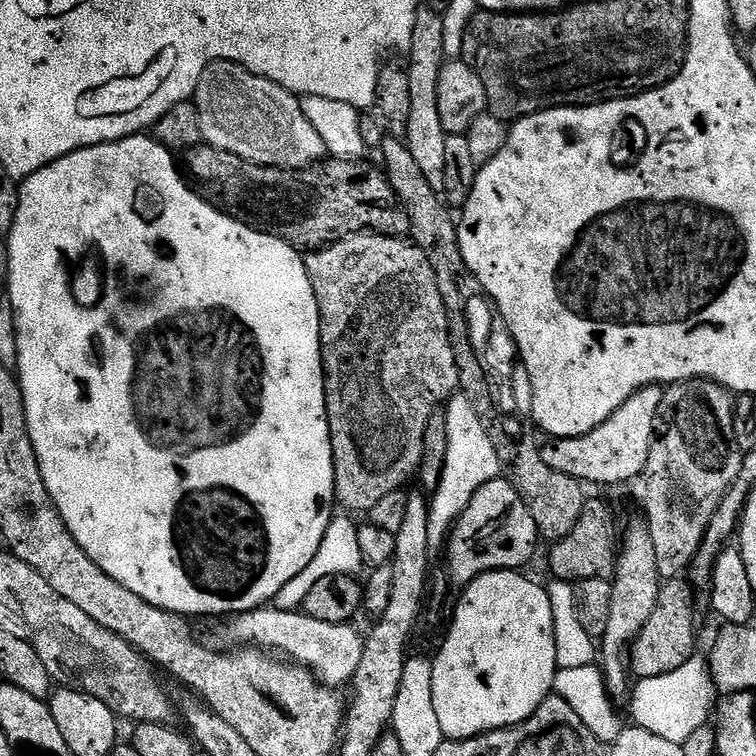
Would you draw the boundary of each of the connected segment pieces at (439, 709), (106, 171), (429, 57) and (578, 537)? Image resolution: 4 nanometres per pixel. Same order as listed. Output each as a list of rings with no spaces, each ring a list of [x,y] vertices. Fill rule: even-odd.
[[[520,570],[483,572],[463,589],[452,625],[444,636],[440,653],[434,656],[433,704],[439,725],[449,740],[469,740],[499,728],[526,722],[556,687],[554,610],[550,610],[548,589],[535,584]]]
[[[148,134],[127,136],[114,142],[99,144],[93,148],[83,148],[74,154],[66,154],[54,162],[50,162],[33,176],[27,176],[19,185],[20,197],[18,210],[14,218],[14,226],[6,234],[8,242],[8,287],[7,299],[16,315],[16,345],[18,358],[14,369],[24,395],[26,406],[26,422],[30,430],[30,442],[34,446],[34,454],[38,458],[38,466],[42,470],[42,482],[46,482],[46,490],[70,534],[74,534],[74,542],[90,554],[90,558],[114,582],[126,586],[130,594],[138,594],[150,606],[160,608],[163,612],[177,612],[179,616],[224,616],[253,612],[256,608],[271,605],[272,599],[290,582],[290,578],[298,578],[310,562],[314,562],[314,554],[318,554],[318,546],[322,546],[322,538],[326,538],[326,530],[330,526],[336,504],[334,490],[334,458],[330,442],[330,426],[326,414],[326,390],[324,389],[324,363],[320,353],[320,315],[318,314],[318,298],[314,298],[314,286],[310,286],[310,278],[306,274],[304,256],[290,247],[286,242],[274,238],[265,232],[259,232],[227,216],[219,208],[209,204],[195,187],[182,175],[178,160],[158,141]]]
[[[417,7],[414,14],[414,30],[410,34],[410,46],[406,50],[408,64],[406,71],[410,82],[410,116],[402,126],[402,136],[408,145],[414,163],[422,170],[426,182],[437,190],[443,189],[446,168],[446,138],[442,120],[438,118],[438,74],[446,62],[444,39],[448,32],[444,29],[445,17],[429,8]]]
[[[589,499],[585,503],[574,530],[570,530],[570,534],[566,534],[566,538],[555,541],[551,548],[552,553],[548,556],[548,568],[553,572],[551,575],[555,579],[567,580],[569,582],[589,580],[590,578],[611,580],[616,574],[616,558],[618,555],[618,528],[616,532],[616,516],[612,513],[611,506],[604,500]]]

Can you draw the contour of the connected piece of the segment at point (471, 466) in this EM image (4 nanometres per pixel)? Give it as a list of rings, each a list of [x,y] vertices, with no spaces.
[[[457,394],[448,401],[443,411],[446,418],[449,446],[446,451],[445,468],[442,470],[440,485],[430,496],[428,541],[433,554],[439,553],[445,547],[446,537],[466,510],[466,506],[470,506],[470,498],[474,498],[474,494],[482,485],[488,484],[501,475],[494,442],[490,442],[490,434],[486,434],[478,414],[474,414],[474,406],[470,406],[470,398],[466,398],[463,394]]]

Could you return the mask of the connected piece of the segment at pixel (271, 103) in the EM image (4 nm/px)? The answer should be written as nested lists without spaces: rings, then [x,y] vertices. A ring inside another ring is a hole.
[[[215,60],[198,78],[194,103],[198,112],[200,134],[203,143],[211,148],[226,150],[230,154],[238,154],[246,162],[261,164],[267,168],[290,168],[299,170],[319,165],[326,153],[322,138],[314,126],[310,126],[306,116],[302,114],[301,97],[287,92],[282,86],[270,82],[265,76],[246,70],[241,64],[229,60]]]

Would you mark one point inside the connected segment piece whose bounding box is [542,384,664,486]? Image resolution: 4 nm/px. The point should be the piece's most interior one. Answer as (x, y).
(617, 451)

